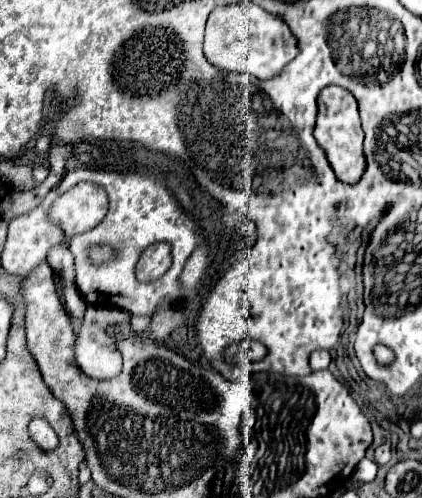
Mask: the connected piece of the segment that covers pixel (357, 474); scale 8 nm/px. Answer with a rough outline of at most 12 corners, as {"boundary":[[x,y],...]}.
{"boundary":[[362,458],[352,478],[372,482],[378,466],[370,458]]}

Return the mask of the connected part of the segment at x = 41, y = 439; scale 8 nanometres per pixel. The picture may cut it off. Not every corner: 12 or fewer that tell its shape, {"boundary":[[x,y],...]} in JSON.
{"boundary":[[44,418],[30,422],[32,438],[44,450],[58,446],[58,436]]}

